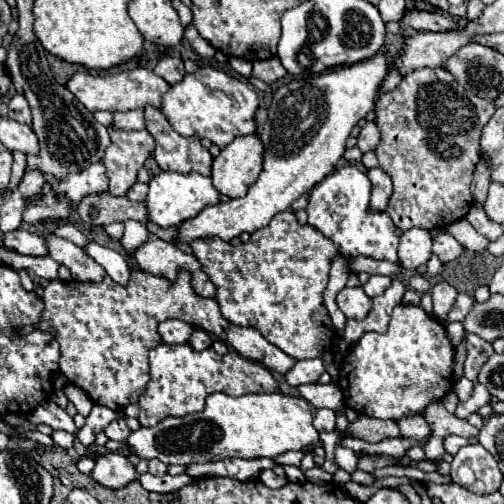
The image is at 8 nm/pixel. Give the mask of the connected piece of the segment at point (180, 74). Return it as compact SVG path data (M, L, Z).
M165 57L165 59L161 59L153 71L157 75L161 75L169 85L175 85L175 83L179 83L185 77L183 59L179 59L179 57Z

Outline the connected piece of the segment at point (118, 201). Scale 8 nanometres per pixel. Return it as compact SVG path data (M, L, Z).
M111 193L103 195L87 195L79 205L79 215L85 223L103 227L113 221L127 221L135 219L145 223L147 221L147 205L129 201L127 197L115 197Z

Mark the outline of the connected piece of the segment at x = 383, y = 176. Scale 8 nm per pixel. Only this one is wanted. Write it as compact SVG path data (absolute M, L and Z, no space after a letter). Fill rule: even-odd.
M373 167L367 171L371 183L373 183L373 191L371 191L371 209L375 211L385 211L387 203L389 203L389 197L393 193L393 183L391 183L391 177L379 169L379 167Z

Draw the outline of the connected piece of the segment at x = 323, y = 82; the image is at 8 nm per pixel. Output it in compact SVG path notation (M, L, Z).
M377 53L367 61L331 69L309 79L293 79L279 87L269 107L269 119L259 133L265 145L265 161L259 179L249 187L245 197L209 205L195 217L179 223L177 241L191 243L195 239L207 241L219 237L229 243L241 233L255 233L267 227L275 213L287 211L295 199L309 193L335 169L345 153L345 141L353 127L375 107L381 83L389 73L389 63L391 57L387 53Z

